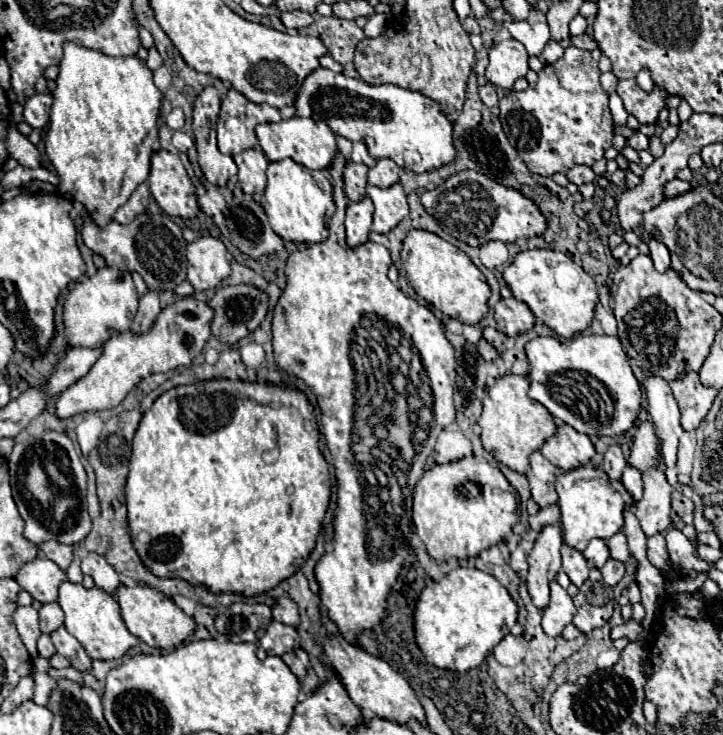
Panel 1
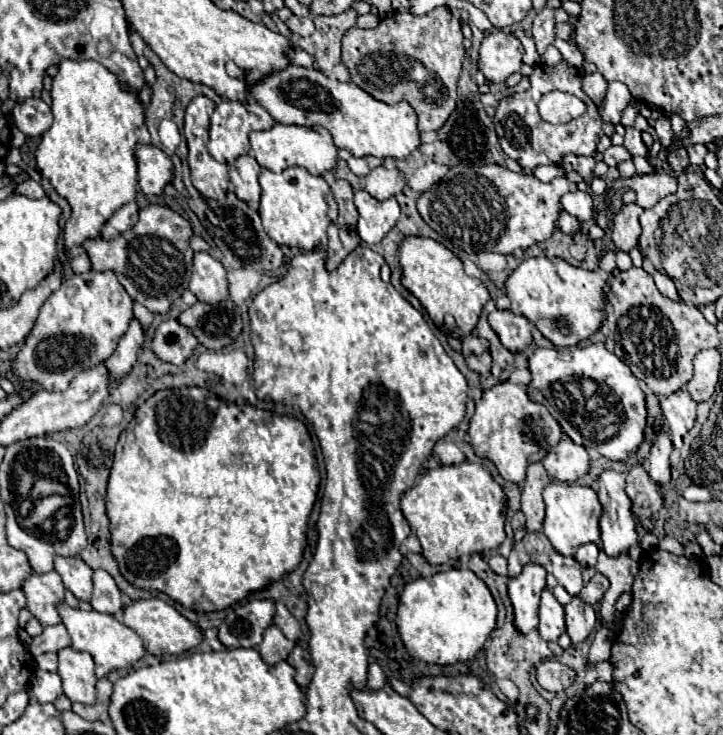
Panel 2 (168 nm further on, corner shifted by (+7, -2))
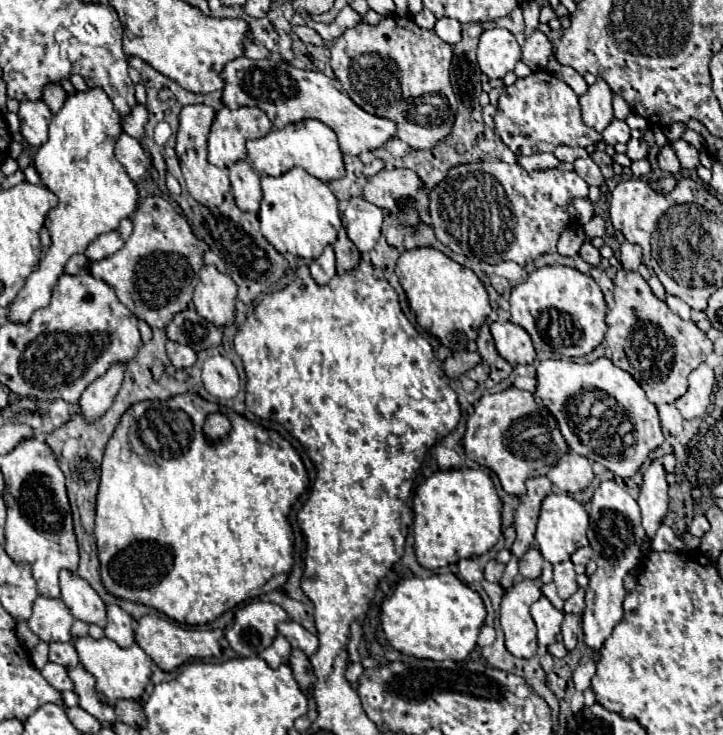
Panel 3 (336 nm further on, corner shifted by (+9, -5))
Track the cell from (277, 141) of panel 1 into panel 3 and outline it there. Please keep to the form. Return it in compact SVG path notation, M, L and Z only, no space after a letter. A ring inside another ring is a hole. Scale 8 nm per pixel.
M315 119L297 121L297 123L287 125L285 129L273 129L271 133L267 133L261 139L247 141L247 157L261 175L277 177L293 167L303 167L309 175L313 175L325 183L345 175L343 155L339 151L335 133L325 123L315 121Z

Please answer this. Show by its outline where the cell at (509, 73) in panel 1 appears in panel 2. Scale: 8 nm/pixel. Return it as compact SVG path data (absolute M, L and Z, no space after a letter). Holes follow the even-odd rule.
M499 30L483 38L479 48L479 70L485 74L489 82L505 82L513 72L519 72L521 56L523 56L523 44L513 34Z

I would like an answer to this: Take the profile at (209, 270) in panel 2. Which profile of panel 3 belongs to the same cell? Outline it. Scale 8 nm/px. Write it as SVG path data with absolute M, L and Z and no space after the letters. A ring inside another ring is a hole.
M213 265L201 267L199 283L195 285L193 293L193 303L203 319L219 327L231 323L235 315L235 297L237 287L229 275L221 273Z

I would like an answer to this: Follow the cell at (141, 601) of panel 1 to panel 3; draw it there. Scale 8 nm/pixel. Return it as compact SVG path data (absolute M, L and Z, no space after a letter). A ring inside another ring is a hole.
M153 613L143 615L135 625L135 641L153 659L153 663L163 671L173 671L193 657L197 659L219 657L221 655L221 645L219 645L221 635L223 635L221 629L187 629L187 627L181 627L179 623L173 623Z

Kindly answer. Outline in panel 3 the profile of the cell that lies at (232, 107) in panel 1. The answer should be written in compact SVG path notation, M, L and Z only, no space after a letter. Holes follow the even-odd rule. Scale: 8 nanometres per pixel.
M221 107L215 115L211 131L209 131L209 163L223 169L223 167L233 165L235 161L245 159L247 157L245 141L259 139L259 137L267 135L271 129L273 129L273 123L259 107L239 107L239 109Z

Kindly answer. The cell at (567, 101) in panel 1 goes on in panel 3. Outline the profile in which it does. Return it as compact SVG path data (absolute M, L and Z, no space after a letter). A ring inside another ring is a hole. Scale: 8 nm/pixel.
M535 71L529 77L517 79L515 85L505 87L497 103L495 131L501 141L519 157L519 155L537 155L553 153L557 145L571 147L591 147L603 141L601 133L585 125L581 117L579 97L575 91L551 71Z

